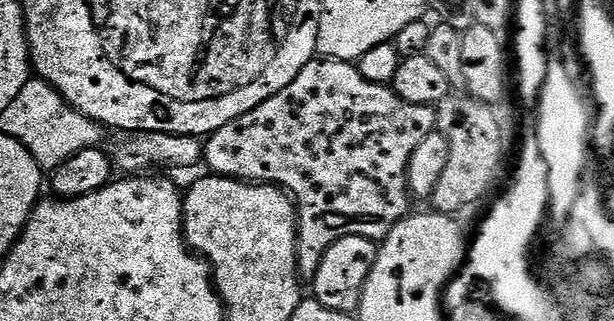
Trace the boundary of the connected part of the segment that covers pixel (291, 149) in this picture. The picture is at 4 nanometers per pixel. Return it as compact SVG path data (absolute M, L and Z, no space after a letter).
M313 59L278 95L266 99L254 111L226 123L217 133L211 134L204 141L204 161L209 165L211 172L218 177L232 177L236 181L250 181L253 183L263 183L275 185L284 190L292 198L296 207L296 219L298 222L298 232L296 235L296 264L301 282L311 283L314 275L318 275L318 263L322 263L322 255L338 239L346 239L350 235L362 235L366 239L380 243L388 236L388 233L400 221L409 216L411 207L414 204L413 198L408 191L408 180L406 171L410 163L410 155L418 148L418 143L426 139L436 129L436 110L430 105L419 105L418 103L406 103L392 90L391 85L379 85L370 83L360 74L359 68L351 61L330 61L327 59Z

